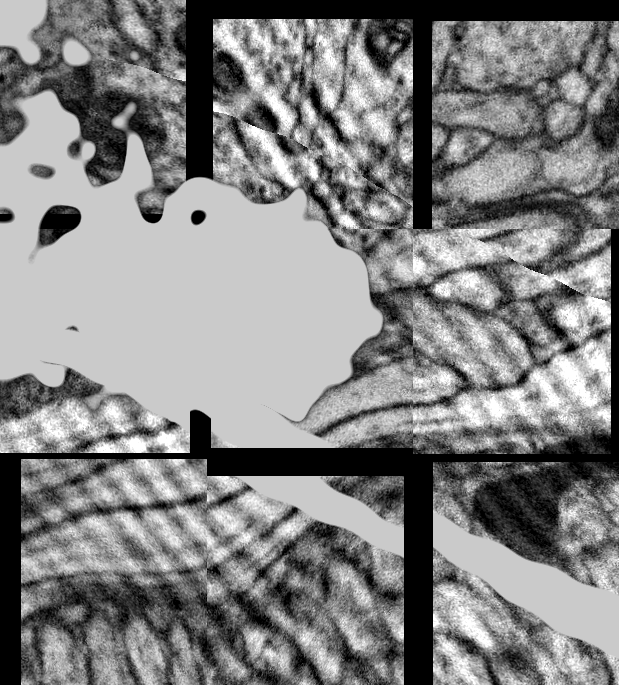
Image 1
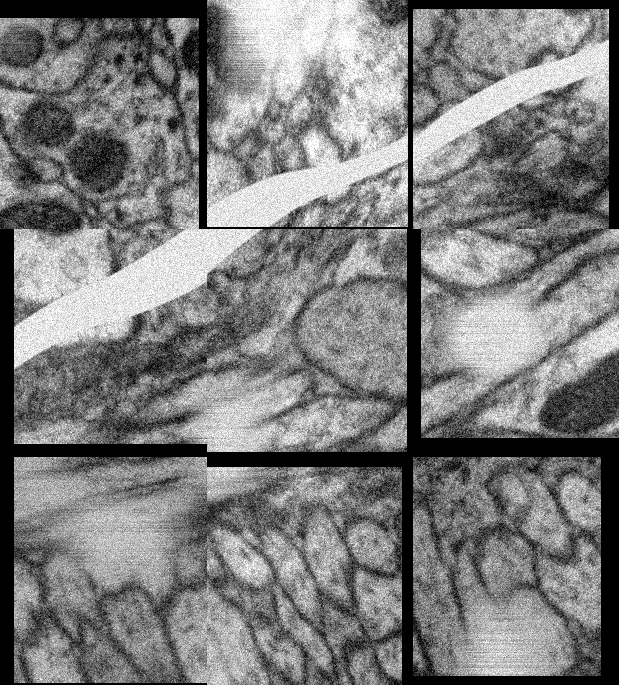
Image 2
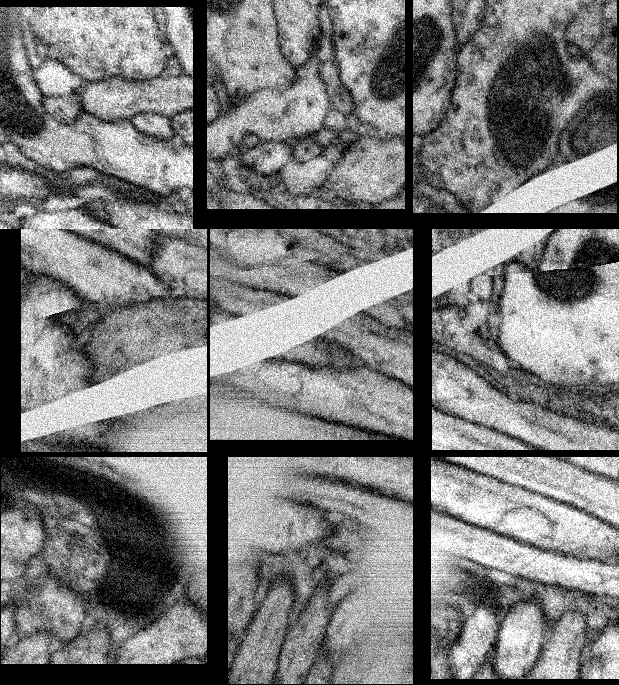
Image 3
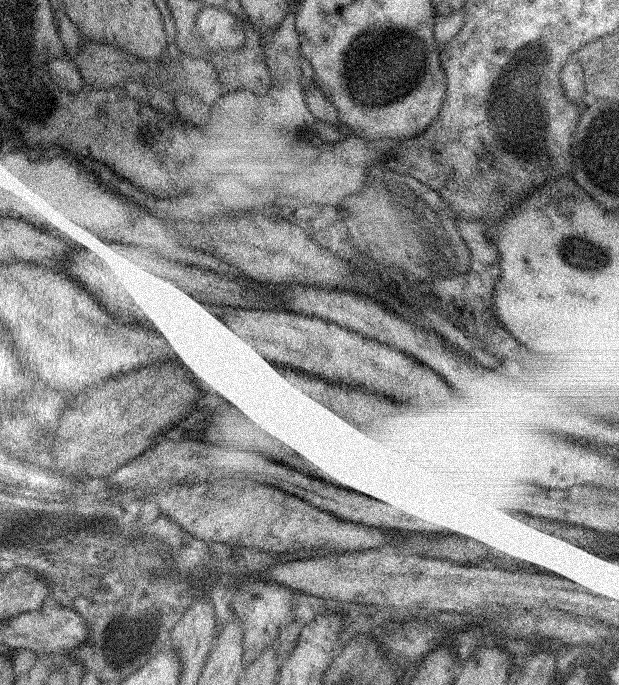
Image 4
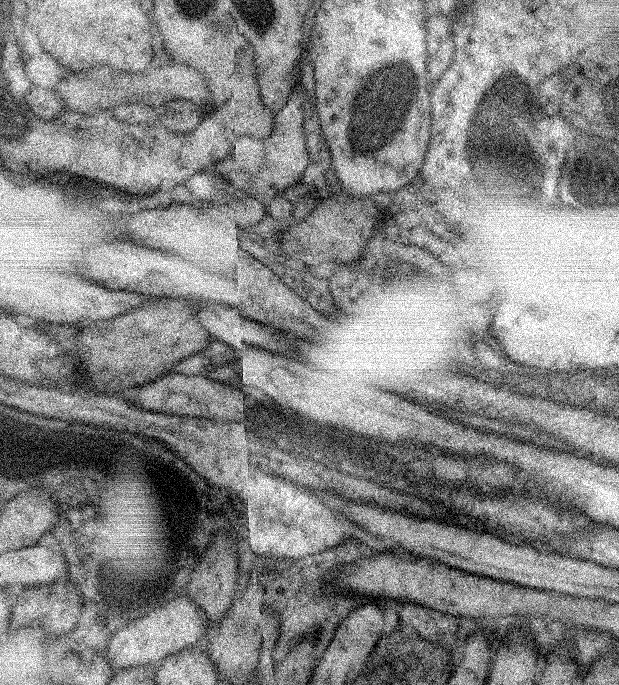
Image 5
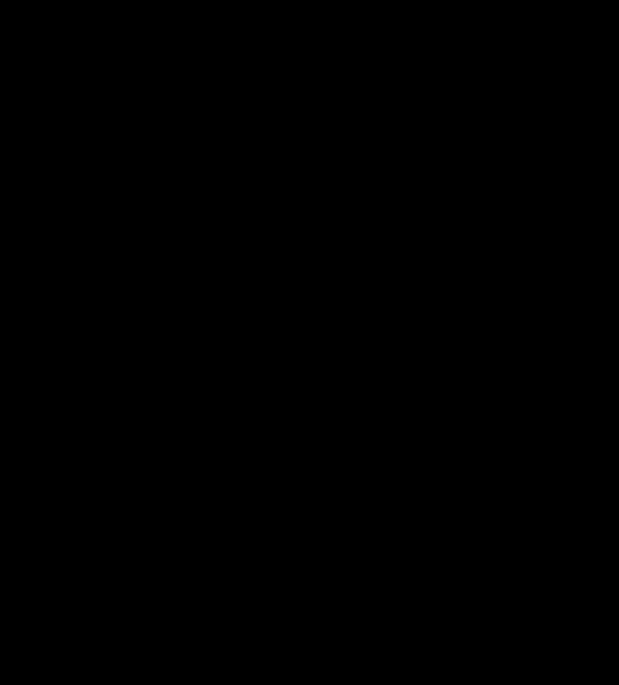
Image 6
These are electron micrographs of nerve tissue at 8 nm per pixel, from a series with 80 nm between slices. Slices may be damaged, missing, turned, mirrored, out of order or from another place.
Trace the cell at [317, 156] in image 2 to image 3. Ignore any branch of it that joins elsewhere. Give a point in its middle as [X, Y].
[270, 157]

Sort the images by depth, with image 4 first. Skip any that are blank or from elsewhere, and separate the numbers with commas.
4, 5, 3, 1, 2

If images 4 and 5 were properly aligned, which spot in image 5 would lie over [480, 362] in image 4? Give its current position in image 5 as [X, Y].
[463, 391]

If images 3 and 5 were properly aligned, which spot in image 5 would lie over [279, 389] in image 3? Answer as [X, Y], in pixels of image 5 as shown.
[286, 392]

